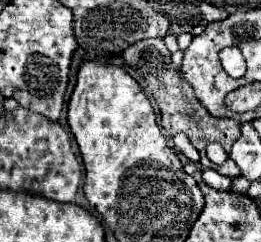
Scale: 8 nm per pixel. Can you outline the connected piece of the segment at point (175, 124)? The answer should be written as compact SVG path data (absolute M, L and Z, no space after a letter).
M144 39L144 41L136 41L134 45L130 45L124 53L124 59L126 59L126 63L130 63L134 69L140 69L142 71L142 77L148 81L148 85L152 87L152 91L156 93L154 95L154 101L156 101L156 105L160 107L160 111L162 111L162 123L164 123L164 127L166 127L166 131L168 131L168 135L174 135L174 133L178 133L178 131L184 131L188 137L190 137L190 141L192 141L192 145L200 151L200 163L204 165L204 167L212 167L212 169L218 169L222 175L228 175L228 177L236 177L236 175L240 175L240 169L238 169L238 165L232 161L232 159L228 159L226 161L226 165L214 165L208 157L206 157L206 147L210 145L210 143L220 143L226 151L230 151L232 149L232 145L234 145L234 141L240 137L240 125L236 123L236 121L232 121L232 119L218 119L218 117L212 117L200 103L198 103L198 99L194 97L194 91L192 91L192 87L188 85L188 81L180 75L180 71L174 71L172 69L172 65L170 65L170 51L166 49L166 45L164 45L164 41L162 39Z

